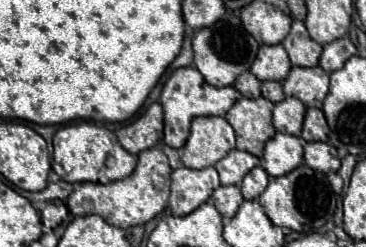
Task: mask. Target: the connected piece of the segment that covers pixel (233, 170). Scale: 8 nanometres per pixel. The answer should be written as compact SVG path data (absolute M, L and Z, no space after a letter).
M232 149L224 159L220 159L214 167L220 173L220 183L222 185L240 185L244 175L260 163L258 157L246 151Z

